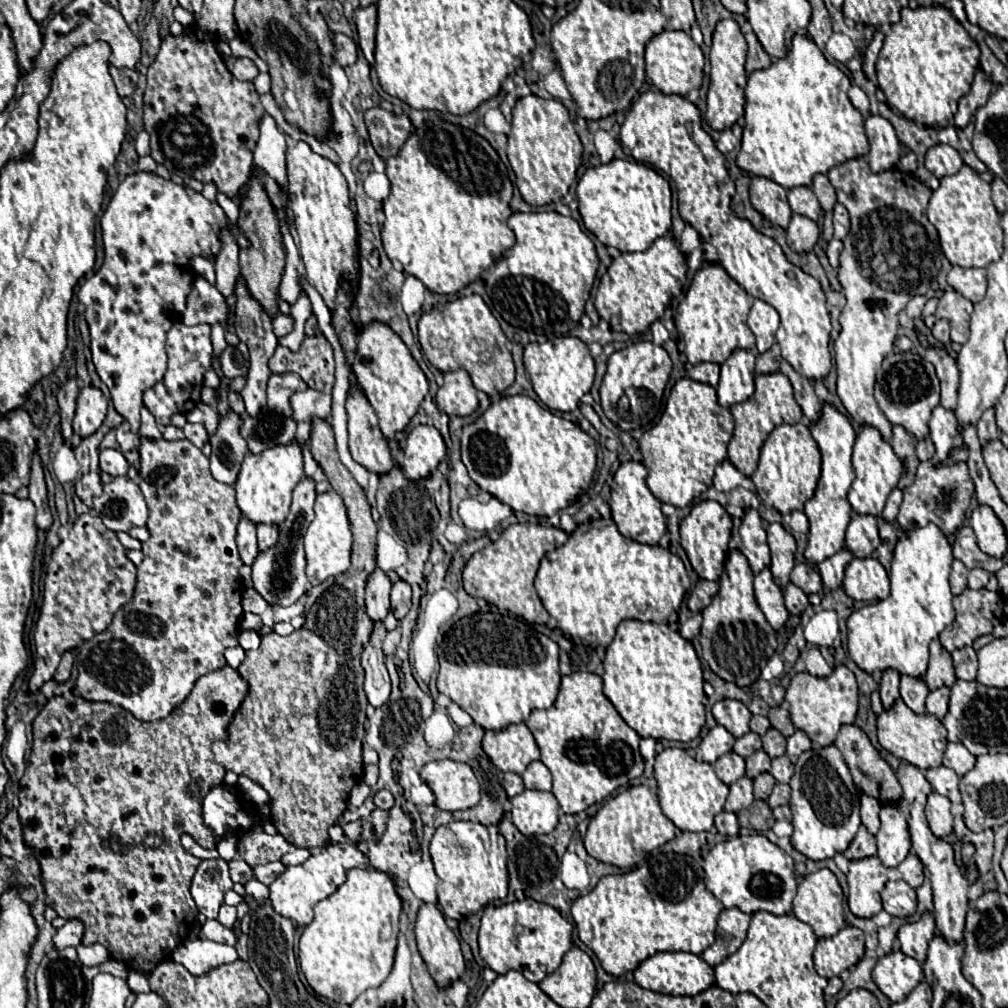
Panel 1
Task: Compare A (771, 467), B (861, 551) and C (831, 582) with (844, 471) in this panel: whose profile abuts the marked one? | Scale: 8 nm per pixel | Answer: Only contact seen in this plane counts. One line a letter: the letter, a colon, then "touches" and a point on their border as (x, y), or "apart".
A: touches (820, 466)
B: touches (845, 531)
C: touches (830, 556)

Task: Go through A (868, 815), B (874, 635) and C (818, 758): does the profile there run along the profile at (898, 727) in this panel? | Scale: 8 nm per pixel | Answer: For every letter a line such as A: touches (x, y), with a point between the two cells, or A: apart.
A: apart
B: apart
C: apart

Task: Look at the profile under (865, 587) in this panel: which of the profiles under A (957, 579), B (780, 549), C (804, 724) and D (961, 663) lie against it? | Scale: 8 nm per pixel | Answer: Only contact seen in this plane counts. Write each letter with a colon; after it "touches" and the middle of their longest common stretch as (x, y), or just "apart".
A: apart
B: apart
C: apart
D: apart

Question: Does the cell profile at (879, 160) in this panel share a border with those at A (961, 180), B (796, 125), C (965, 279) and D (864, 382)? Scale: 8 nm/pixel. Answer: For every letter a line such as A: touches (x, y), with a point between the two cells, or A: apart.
A: apart
B: touches (866, 137)
C: apart
D: touches (876, 172)

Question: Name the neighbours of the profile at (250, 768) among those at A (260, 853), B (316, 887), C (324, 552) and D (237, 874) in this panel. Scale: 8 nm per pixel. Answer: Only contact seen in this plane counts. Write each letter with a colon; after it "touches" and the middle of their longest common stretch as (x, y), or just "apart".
A: touches (286, 839)
B: touches (319, 847)
C: touches (350, 527)
D: apart

